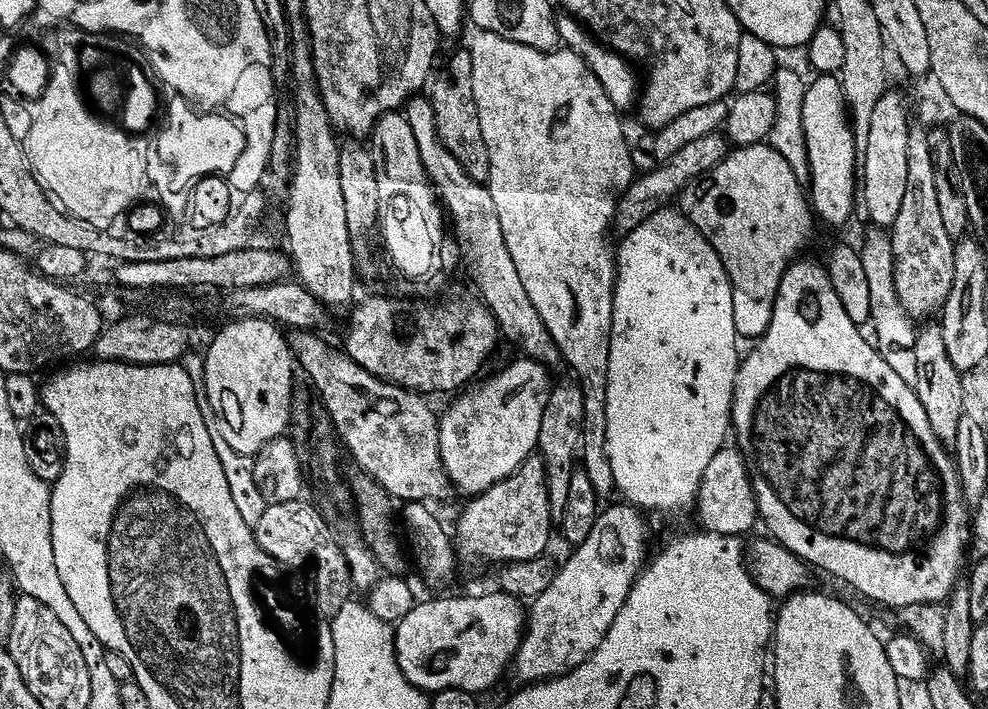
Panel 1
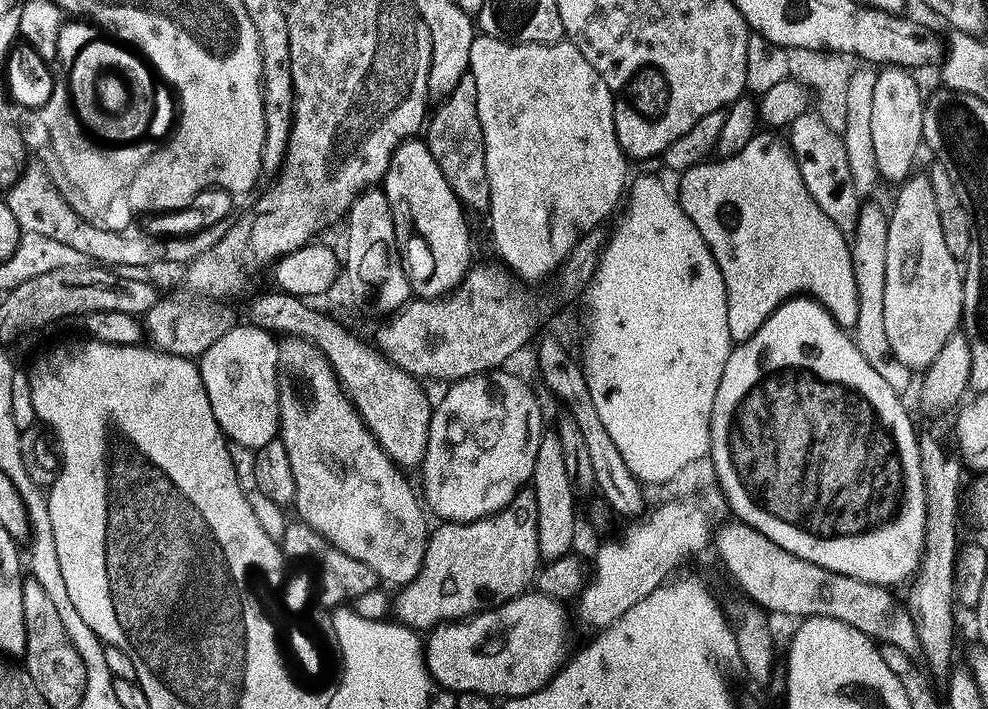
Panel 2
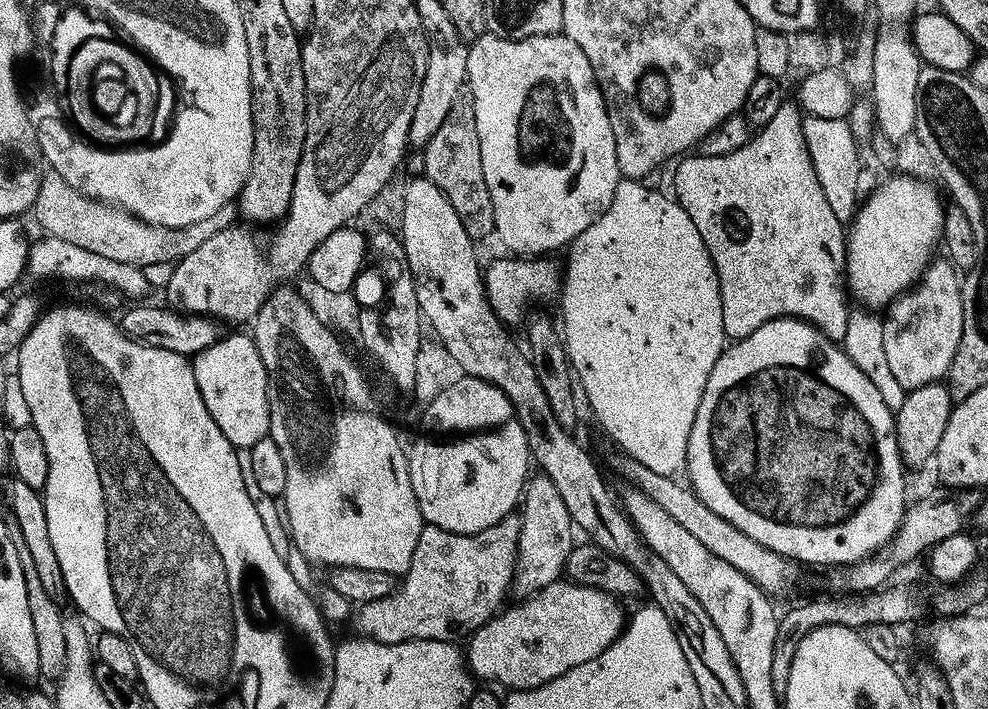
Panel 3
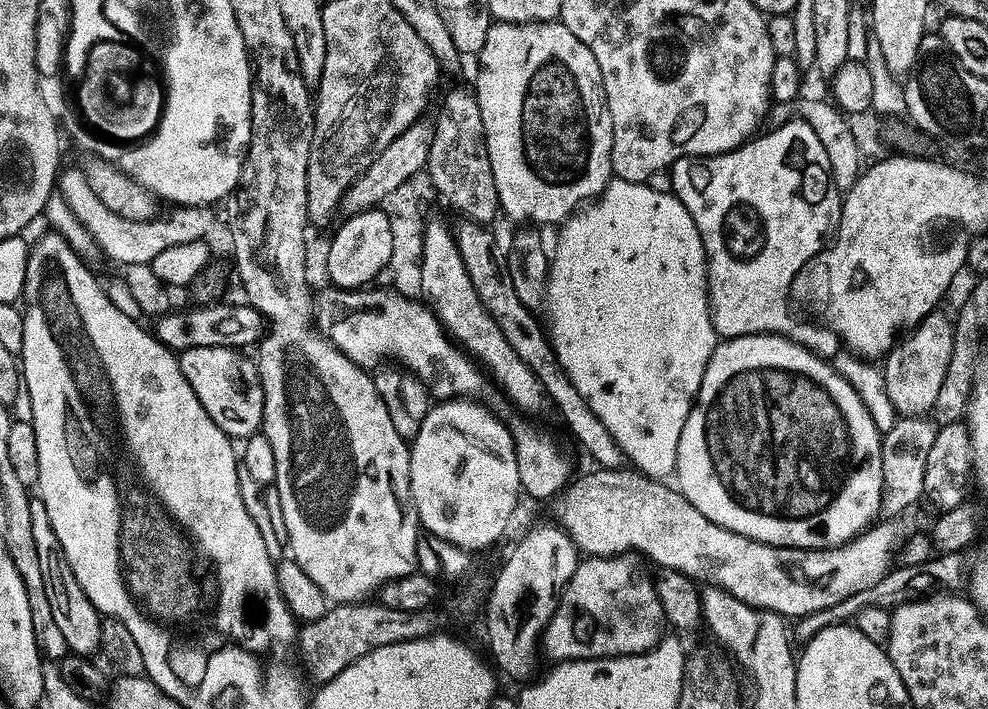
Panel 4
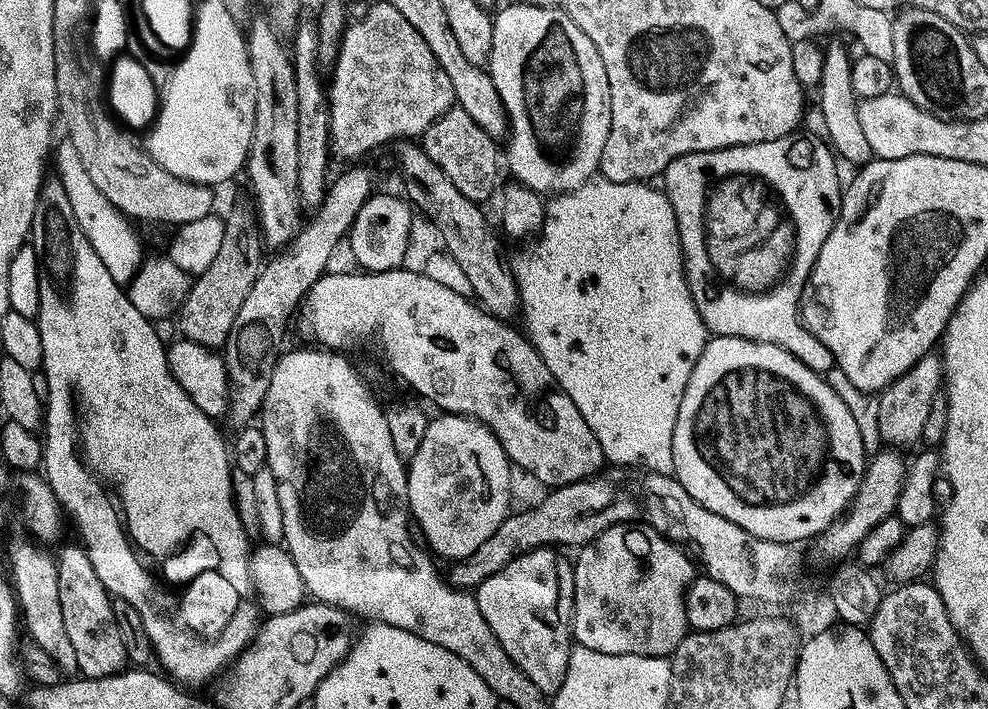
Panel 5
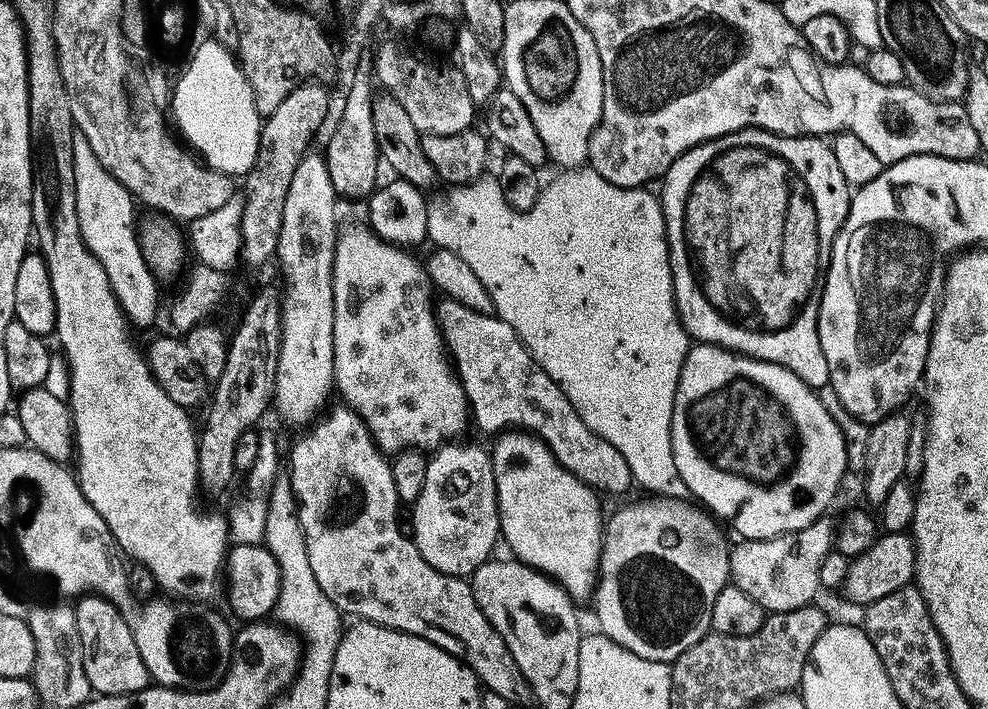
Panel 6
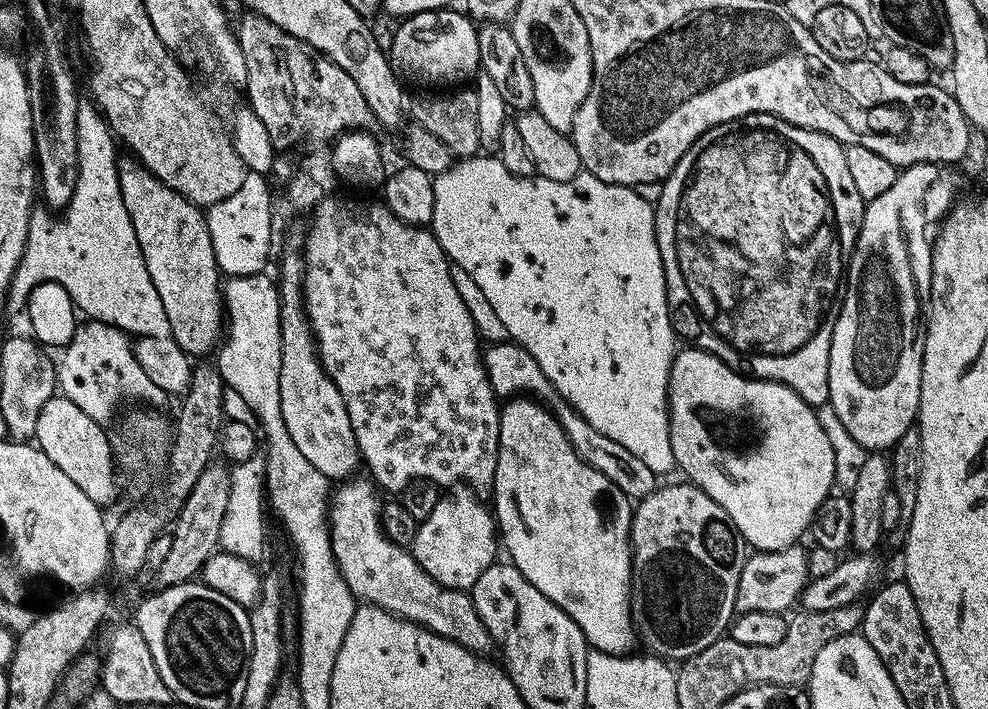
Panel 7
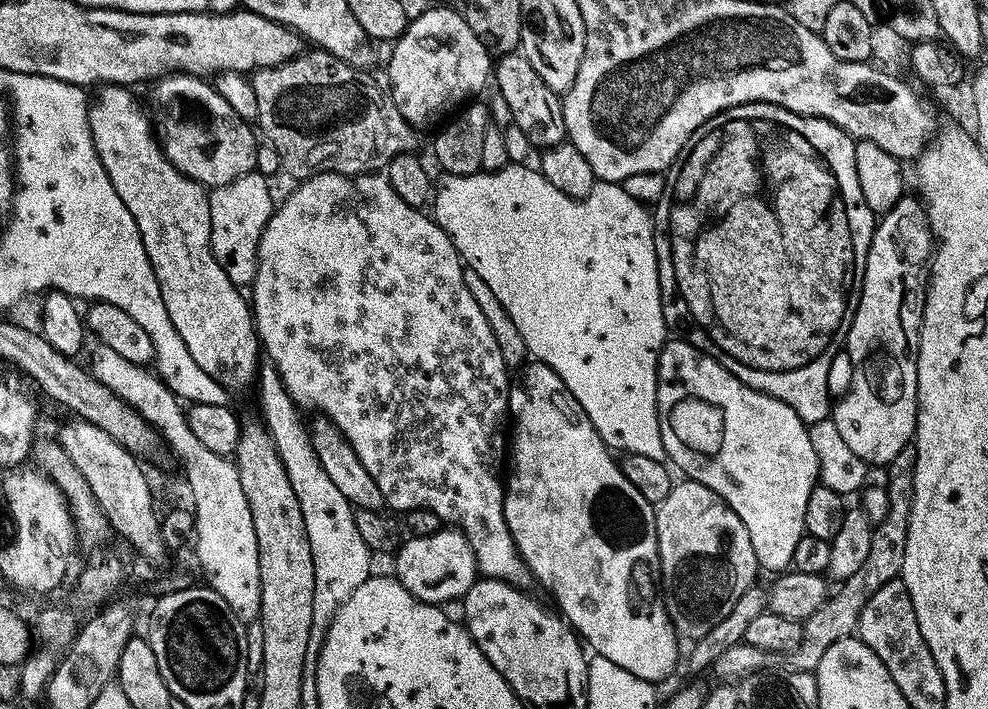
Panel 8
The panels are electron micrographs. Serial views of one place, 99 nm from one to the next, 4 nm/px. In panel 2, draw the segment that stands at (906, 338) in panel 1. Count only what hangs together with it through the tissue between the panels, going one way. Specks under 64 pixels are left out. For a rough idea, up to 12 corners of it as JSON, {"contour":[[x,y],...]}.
{"contour":[[865,199],[850,234],[862,358],[901,394],[913,369],[886,339],[889,209]]}

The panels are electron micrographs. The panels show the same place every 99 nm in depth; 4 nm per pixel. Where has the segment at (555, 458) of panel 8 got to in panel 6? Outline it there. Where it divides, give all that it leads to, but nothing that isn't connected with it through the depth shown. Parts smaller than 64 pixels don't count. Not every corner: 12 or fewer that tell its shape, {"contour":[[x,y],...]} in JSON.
{"contour":[[531,433],[491,445],[515,559],[591,601],[606,512]]}

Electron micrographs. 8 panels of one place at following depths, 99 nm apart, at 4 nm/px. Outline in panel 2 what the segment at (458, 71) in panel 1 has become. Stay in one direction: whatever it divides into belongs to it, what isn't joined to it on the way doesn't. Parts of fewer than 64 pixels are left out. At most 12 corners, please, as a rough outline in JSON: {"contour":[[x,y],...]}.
{"contour":[[471,74],[437,103],[426,143],[469,213],[490,206]]}

